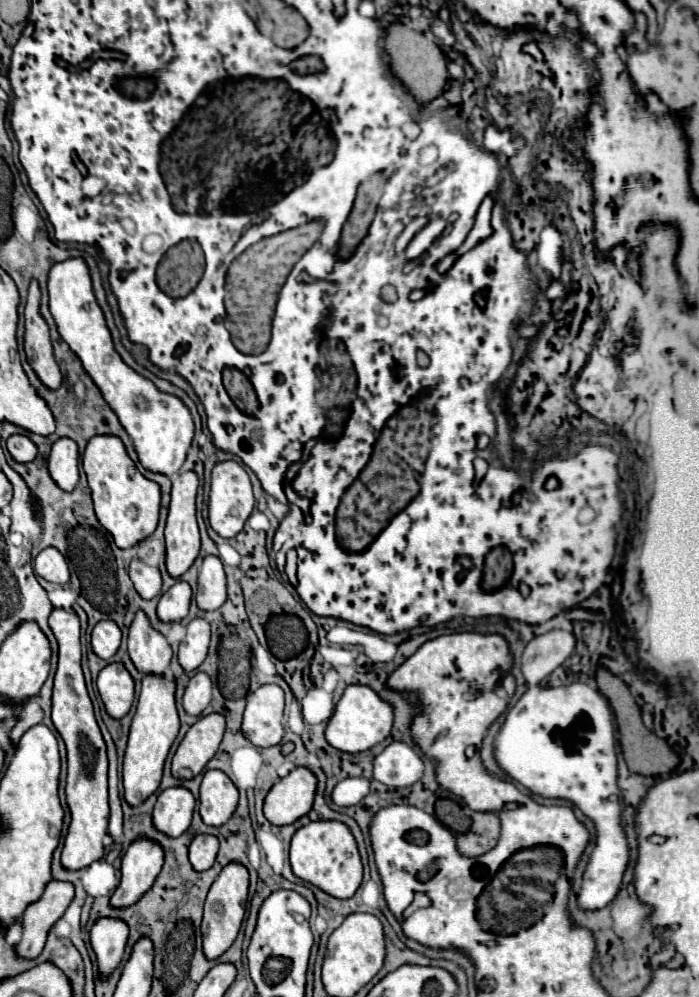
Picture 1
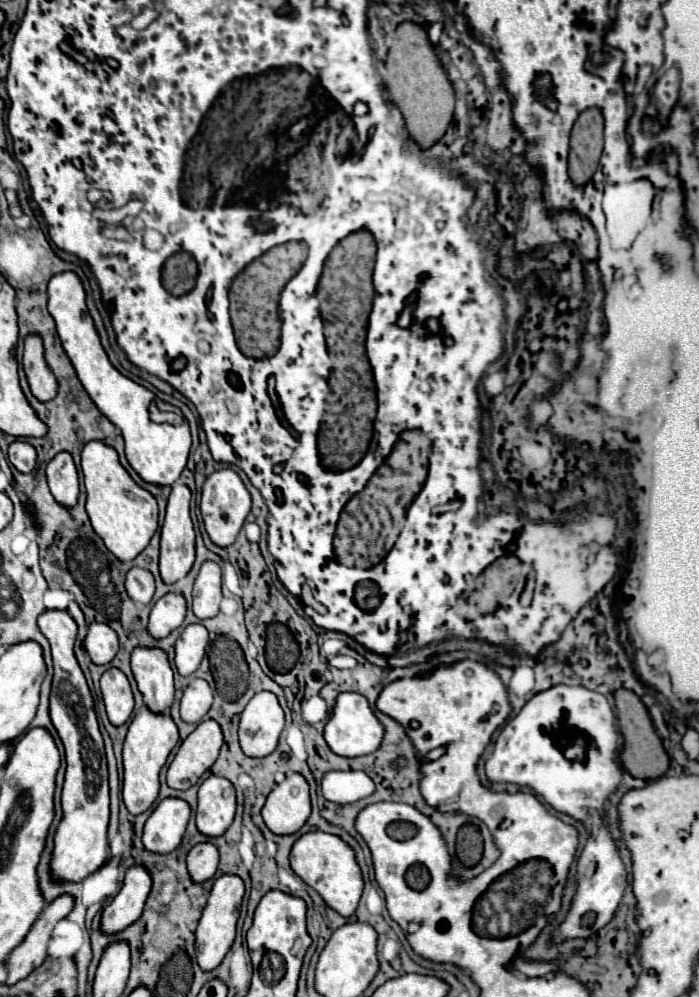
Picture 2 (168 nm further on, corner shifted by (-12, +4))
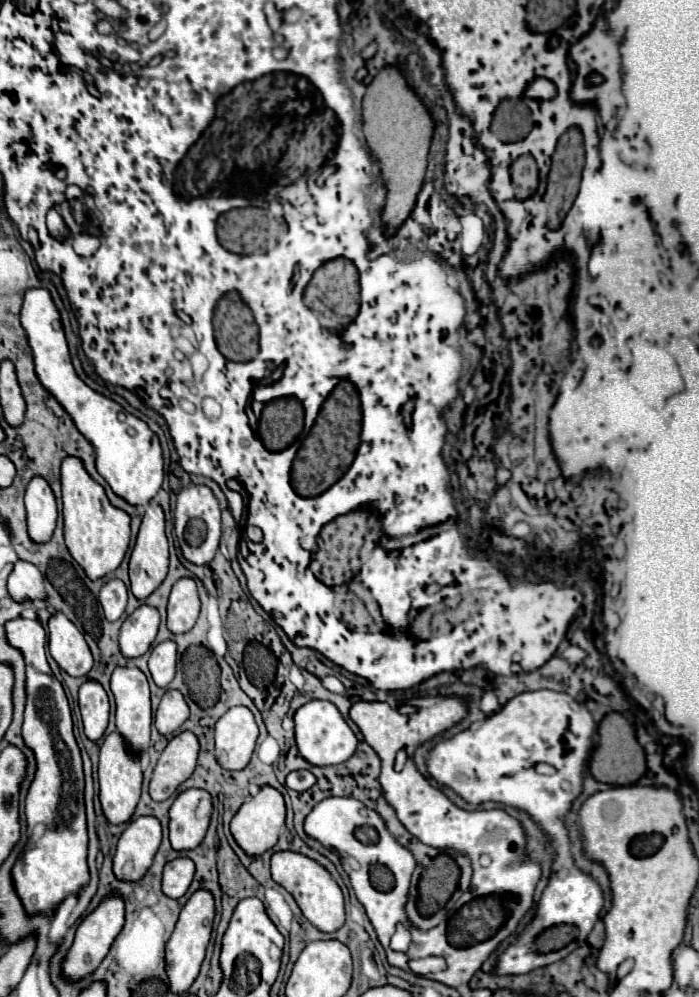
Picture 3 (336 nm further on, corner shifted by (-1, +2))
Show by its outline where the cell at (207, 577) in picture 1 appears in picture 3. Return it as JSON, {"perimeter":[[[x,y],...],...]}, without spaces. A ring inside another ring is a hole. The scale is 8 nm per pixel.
{"perimeter":[[[183,577],[179,579],[169,595],[169,605],[167,605],[167,625],[169,629],[177,633],[189,631],[199,617],[201,611],[201,601],[197,595],[197,583],[193,577]]]}

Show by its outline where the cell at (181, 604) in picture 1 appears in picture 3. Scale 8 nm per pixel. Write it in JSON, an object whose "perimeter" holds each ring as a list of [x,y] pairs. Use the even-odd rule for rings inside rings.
{"perimeter":[[[143,603],[137,607],[123,623],[121,633],[119,633],[119,645],[121,653],[125,657],[139,657],[145,651],[149,651],[151,643],[157,637],[161,623],[161,615],[155,607]]]}

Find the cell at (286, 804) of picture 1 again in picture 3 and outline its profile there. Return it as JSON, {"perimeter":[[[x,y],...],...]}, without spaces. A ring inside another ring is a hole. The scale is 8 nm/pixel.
{"perimeter":[[[265,785],[255,797],[251,797],[241,805],[241,809],[231,821],[231,833],[235,841],[247,851],[247,855],[261,855],[267,849],[275,847],[281,831],[285,829],[285,815],[287,815],[287,809],[285,809],[283,795],[275,787]]]}

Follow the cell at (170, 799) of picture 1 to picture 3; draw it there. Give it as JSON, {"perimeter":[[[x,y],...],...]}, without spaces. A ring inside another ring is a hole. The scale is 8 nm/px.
{"perimeter":[[[155,815],[133,819],[117,843],[117,853],[113,857],[115,875],[125,881],[141,879],[151,867],[161,839],[163,829]]]}

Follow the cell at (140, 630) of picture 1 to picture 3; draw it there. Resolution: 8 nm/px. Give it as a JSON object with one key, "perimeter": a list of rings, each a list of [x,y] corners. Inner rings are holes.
{"perimeter":[[[117,667],[111,675],[111,691],[117,703],[117,731],[125,737],[129,747],[137,753],[143,753],[149,745],[151,725],[153,725],[153,711],[151,711],[151,691],[149,679],[139,667]]]}

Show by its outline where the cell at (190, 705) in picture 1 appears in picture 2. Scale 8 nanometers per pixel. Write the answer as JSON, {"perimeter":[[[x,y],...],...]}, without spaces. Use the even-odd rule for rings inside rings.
{"perimeter":[[[192,679],[180,699],[180,717],[184,723],[198,723],[206,717],[214,693],[204,679]]]}

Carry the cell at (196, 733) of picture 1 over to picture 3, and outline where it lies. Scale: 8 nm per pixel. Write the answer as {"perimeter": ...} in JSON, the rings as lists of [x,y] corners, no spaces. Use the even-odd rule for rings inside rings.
{"perimeter":[[[191,731],[175,735],[153,769],[149,785],[151,797],[155,801],[169,799],[177,791],[177,787],[193,775],[197,767],[197,757],[199,757],[197,735]]]}

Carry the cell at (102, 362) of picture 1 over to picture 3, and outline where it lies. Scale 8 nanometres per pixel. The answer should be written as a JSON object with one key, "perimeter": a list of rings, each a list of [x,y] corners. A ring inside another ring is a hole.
{"perimeter":[[[43,287],[29,289],[25,293],[25,303],[21,309],[21,325],[27,331],[29,345],[35,357],[35,373],[43,387],[57,397],[65,411],[73,417],[77,429],[93,443],[97,453],[97,471],[105,477],[111,489],[125,497],[133,505],[149,503],[159,491],[165,471],[163,471],[163,449],[157,435],[129,435],[129,425],[119,421],[123,407],[117,401],[93,391],[77,373],[71,363],[69,343],[61,325],[61,315],[51,299],[51,293]]]}

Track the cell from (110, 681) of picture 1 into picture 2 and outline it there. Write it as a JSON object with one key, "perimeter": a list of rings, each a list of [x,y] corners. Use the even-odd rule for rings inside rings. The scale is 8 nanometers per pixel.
{"perimeter":[[[108,669],[100,677],[100,691],[110,723],[114,727],[126,723],[134,709],[134,697],[126,675],[120,669]]]}

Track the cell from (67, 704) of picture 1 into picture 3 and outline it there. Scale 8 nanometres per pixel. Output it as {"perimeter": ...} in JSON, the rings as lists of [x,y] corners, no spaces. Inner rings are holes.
{"perimeter":[[[13,619],[5,625],[7,639],[13,647],[21,649],[27,663],[27,707],[25,707],[25,721],[23,721],[23,739],[27,747],[35,751],[37,757],[37,773],[27,793],[27,829],[29,829],[29,843],[25,845],[23,855],[19,857],[17,865],[23,869],[13,867],[13,883],[15,891],[21,897],[27,913],[49,913],[55,911],[57,905],[71,893],[81,891],[89,881],[89,867],[87,867],[87,815],[85,815],[85,777],[83,777],[83,759],[81,749],[73,735],[73,719],[71,707],[65,695],[63,685],[55,679],[49,663],[47,663],[47,633],[45,627],[37,619]],[[55,735],[59,735],[65,745],[55,745]]]}

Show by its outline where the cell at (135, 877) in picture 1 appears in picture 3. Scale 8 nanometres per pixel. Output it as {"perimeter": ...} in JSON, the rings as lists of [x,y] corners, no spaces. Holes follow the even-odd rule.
{"perimeter":[[[111,893],[77,927],[73,947],[69,949],[65,963],[63,963],[63,969],[65,969],[65,975],[69,977],[69,981],[77,981],[77,979],[89,975],[93,969],[97,969],[97,965],[109,953],[109,947],[115,941],[115,937],[121,933],[123,925],[125,925],[125,901],[119,893]]]}

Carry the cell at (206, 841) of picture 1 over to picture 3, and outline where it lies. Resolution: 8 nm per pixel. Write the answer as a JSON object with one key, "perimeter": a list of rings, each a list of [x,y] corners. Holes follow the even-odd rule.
{"perimeter":[[[177,857],[169,861],[163,869],[163,893],[167,897],[179,899],[187,893],[195,875],[195,863],[189,857]]]}

